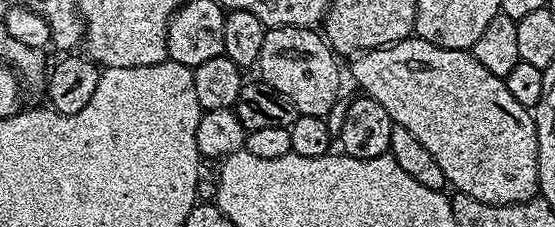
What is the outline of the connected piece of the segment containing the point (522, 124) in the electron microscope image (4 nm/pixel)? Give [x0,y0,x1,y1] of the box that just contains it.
[351,38,539,204]

